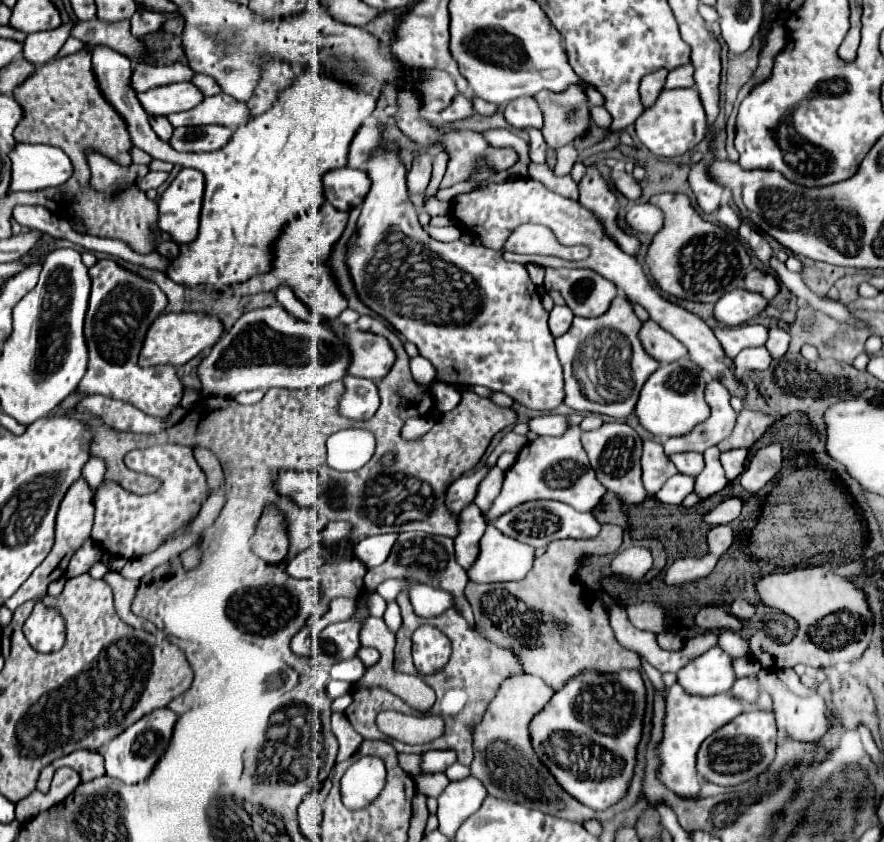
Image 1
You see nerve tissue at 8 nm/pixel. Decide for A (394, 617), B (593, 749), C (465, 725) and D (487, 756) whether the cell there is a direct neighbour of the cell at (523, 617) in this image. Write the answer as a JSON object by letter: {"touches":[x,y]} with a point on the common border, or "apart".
{"A":"apart","B":{"touches":[600,672]},"C":{"touches":[502,646]},"D":{"touches":[543,680]}}

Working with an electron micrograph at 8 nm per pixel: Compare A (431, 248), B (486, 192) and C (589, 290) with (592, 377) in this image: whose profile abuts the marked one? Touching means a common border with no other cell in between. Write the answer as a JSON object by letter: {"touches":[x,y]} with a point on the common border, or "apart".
{"A":{"touches":[562,370]},"B":{"touches":[624,296]},"C":{"touches":[602,313]}}

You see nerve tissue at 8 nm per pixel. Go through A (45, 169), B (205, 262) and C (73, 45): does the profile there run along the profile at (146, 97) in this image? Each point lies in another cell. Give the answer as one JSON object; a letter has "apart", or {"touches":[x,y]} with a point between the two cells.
{"A":"apart","B":{"touches":[142,105]},"C":"apart"}

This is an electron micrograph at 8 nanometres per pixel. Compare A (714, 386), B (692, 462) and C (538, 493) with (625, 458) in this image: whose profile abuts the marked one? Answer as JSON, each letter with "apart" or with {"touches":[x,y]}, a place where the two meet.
{"A":"apart","B":"apart","C":{"touches":[593,468]}}

